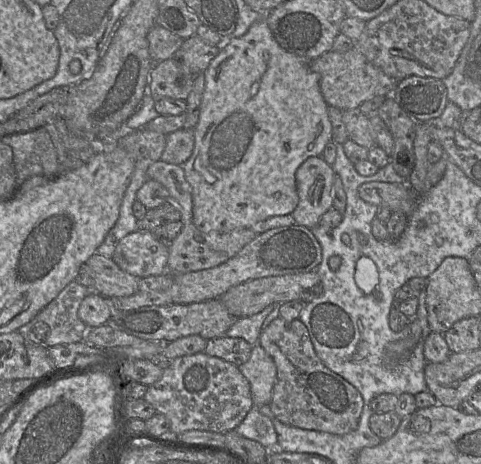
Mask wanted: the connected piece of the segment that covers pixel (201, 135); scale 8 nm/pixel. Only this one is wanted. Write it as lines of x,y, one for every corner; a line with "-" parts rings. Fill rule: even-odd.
266,15
253,23
241,37
230,38
225,47
210,62
205,73
205,90
200,105
197,125
194,129
194,148
191,156
180,165
185,172
185,178
191,186
193,222
204,233
211,231
229,232
238,228
252,228
272,216
292,214
299,202
296,187
296,171
309,157
321,156
325,146
332,141
332,125
328,117
328,104
320,90
320,75
309,69
309,63
302,61
298,56
283,49
274,38
-
196,158
200,158
202,171
194,169

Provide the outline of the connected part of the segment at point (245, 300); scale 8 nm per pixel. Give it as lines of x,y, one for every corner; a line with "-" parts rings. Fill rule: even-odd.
317,271
253,279
230,288
219,299
236,318
253,316
273,303
298,300
306,289
320,283

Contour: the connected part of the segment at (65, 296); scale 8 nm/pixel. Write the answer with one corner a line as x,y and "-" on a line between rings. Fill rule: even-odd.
75,280
70,282
55,299
17,331
29,343
44,348
84,341
89,327
79,318
78,310
82,300
89,292
92,291
88,291

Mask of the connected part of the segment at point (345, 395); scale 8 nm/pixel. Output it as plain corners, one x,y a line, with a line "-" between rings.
281,317
276,318
262,329
259,344
276,365
277,379
269,407
280,422
336,435
348,434
358,427
364,406
362,395
322,363
303,322
299,319
287,321

